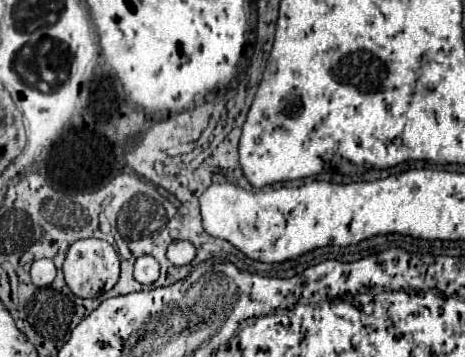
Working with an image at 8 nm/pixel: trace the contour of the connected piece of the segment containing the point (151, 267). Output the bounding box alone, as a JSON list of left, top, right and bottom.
[135,256,159,286]

